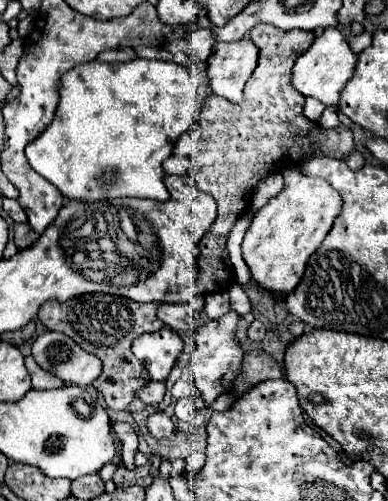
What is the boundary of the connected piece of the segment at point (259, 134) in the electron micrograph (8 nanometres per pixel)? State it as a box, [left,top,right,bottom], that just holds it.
[189,25,353,295]

